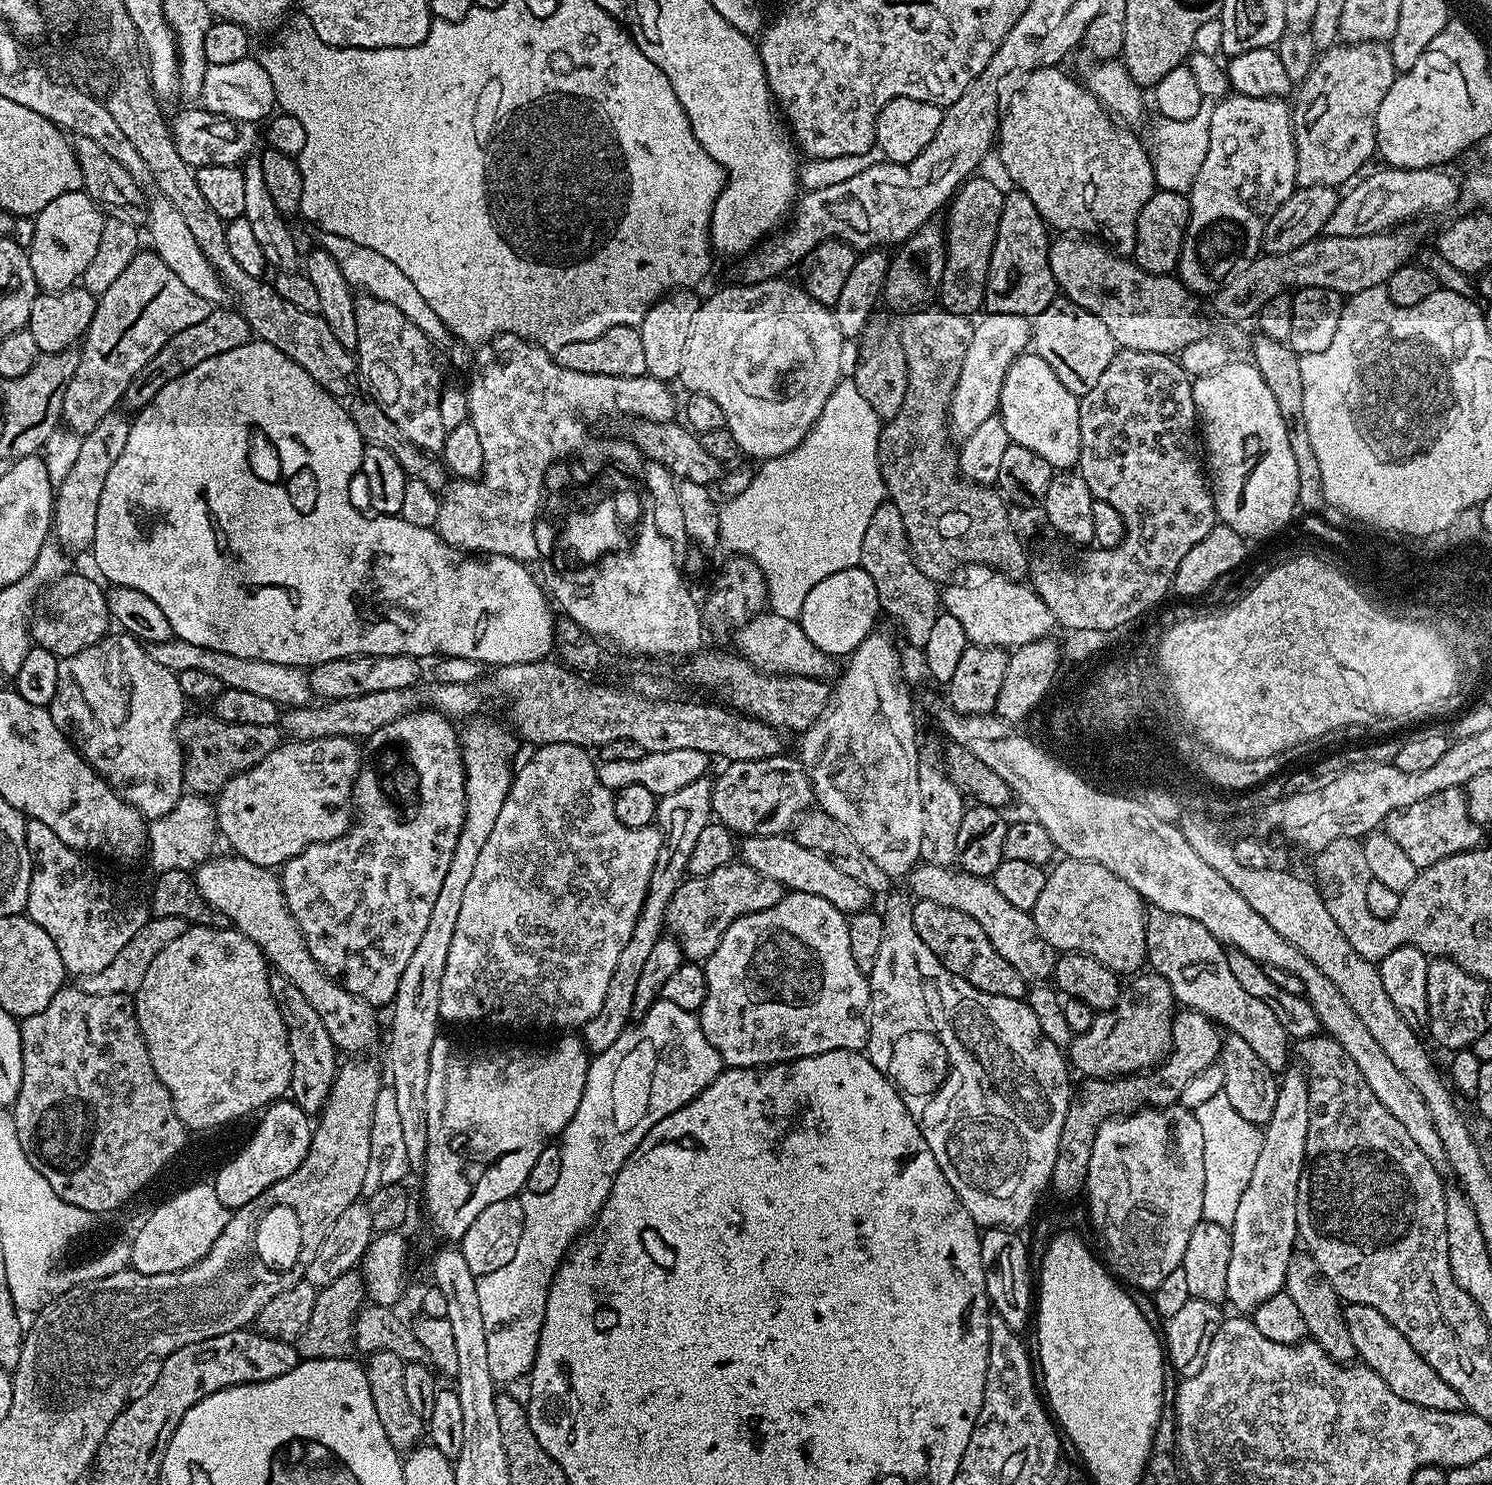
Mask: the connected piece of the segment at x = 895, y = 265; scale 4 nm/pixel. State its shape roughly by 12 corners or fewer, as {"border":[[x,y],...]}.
{"border":[[927,220],[889,259],[882,300],[907,314],[937,299],[946,228]]}

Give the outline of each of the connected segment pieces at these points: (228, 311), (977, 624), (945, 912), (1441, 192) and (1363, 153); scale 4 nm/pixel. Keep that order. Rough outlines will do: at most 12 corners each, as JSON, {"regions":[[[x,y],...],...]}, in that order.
{"regions":[[[213,307],[178,330],[130,382],[123,403],[145,408],[154,394],[253,339],[235,307]],[[967,565],[943,611],[975,647],[1045,639],[1055,616],[1035,588]],[[929,900],[912,917],[922,942],[986,994],[1027,997],[1025,973],[974,918]],[[1380,166],[1339,197],[1324,232],[1354,238],[1444,212],[1443,167]],[[1391,47],[1319,53],[1291,109],[1299,187],[1377,155]]]}

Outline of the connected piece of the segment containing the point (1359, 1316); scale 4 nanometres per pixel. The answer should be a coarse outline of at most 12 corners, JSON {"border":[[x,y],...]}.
{"border":[[1374,1306],[1342,1315],[1356,1356],[1414,1406],[1464,1408]]}

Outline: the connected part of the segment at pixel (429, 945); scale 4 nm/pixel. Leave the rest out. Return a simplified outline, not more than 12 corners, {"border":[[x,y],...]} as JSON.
{"border":[[465,723],[466,814],[390,1005],[390,1087],[408,1170],[426,1166],[426,1085],[462,897],[514,779],[517,737]]}

